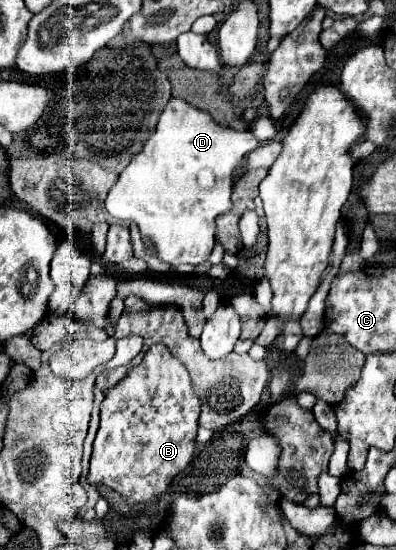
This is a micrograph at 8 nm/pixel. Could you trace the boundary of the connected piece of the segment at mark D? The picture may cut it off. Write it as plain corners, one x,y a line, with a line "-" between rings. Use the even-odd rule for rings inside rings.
171,99
143,151
109,189
105,209
121,221
135,221
145,243
155,245
159,259
173,269
181,263
199,265
215,245
215,217
231,209
233,171
257,147
255,137
217,125
183,99

